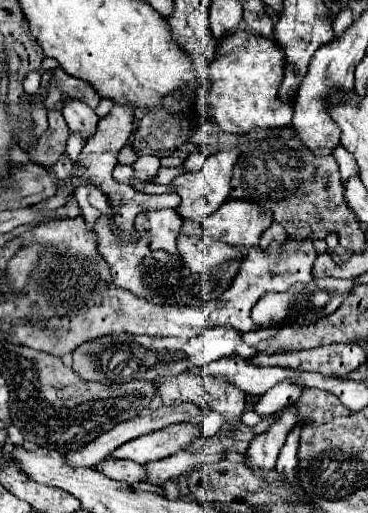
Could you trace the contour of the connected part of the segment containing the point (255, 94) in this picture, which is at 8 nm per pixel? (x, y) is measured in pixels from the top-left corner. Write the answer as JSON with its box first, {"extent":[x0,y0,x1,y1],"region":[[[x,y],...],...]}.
{"extent":[201,31,293,135],"region":[[[237,31],[229,37],[223,39],[219,45],[225,45],[225,51],[219,55],[219,59],[214,59],[209,65],[207,75],[211,81],[211,89],[207,95],[201,97],[201,109],[209,111],[213,117],[213,123],[217,123],[223,131],[235,133],[235,135],[245,135],[253,127],[259,129],[283,129],[291,125],[293,117],[293,105],[279,101],[279,87],[285,75],[285,53],[277,49],[273,39],[261,37],[257,33],[249,31]]]}

